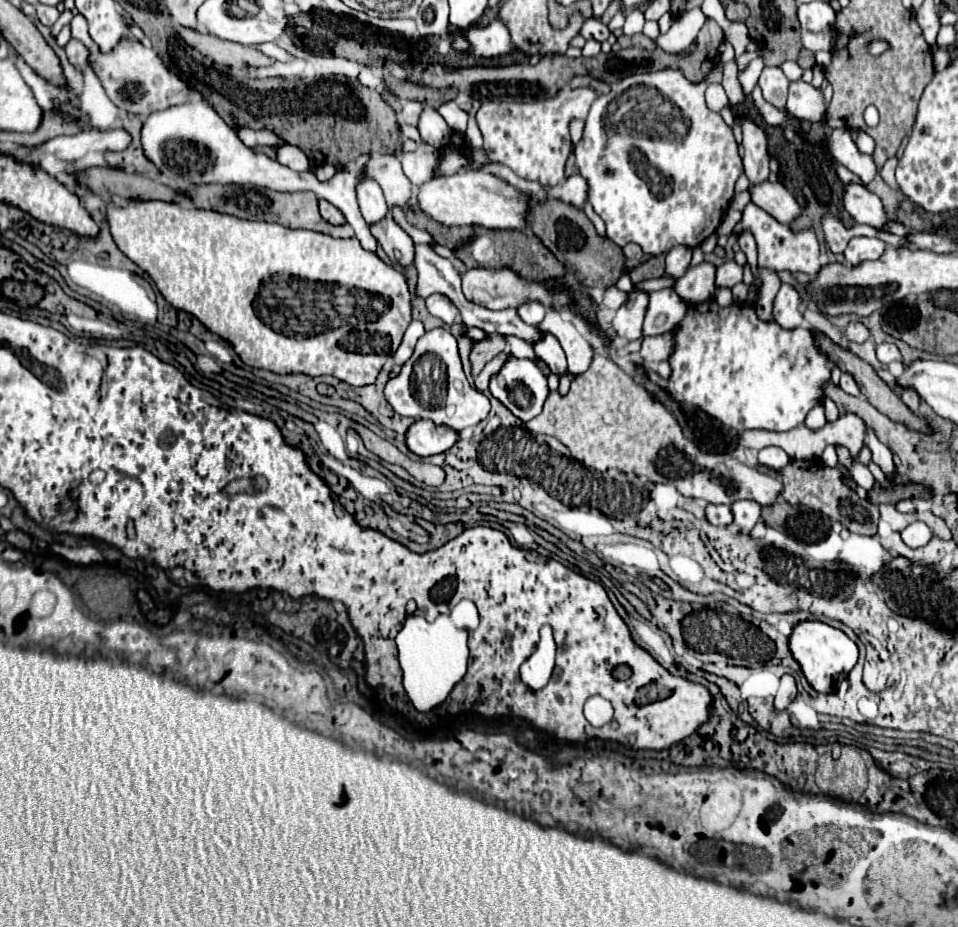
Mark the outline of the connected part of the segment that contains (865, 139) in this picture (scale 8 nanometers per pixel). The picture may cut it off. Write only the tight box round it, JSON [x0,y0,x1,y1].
[849,129,875,155]

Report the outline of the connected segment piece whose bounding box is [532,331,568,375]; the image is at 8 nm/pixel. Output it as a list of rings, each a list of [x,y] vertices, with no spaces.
[[[542,331],[540,339],[536,343],[532,343],[532,349],[534,349],[536,357],[540,357],[548,365],[548,369],[552,373],[562,375],[562,373],[568,371],[566,369],[566,355],[562,351],[562,345],[560,345],[560,341],[552,333]]]

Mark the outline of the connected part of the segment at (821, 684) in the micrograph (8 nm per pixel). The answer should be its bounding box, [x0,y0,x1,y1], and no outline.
[790,621,858,693]

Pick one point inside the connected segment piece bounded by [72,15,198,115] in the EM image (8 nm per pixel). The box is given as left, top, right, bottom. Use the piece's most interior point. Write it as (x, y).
(134, 77)

